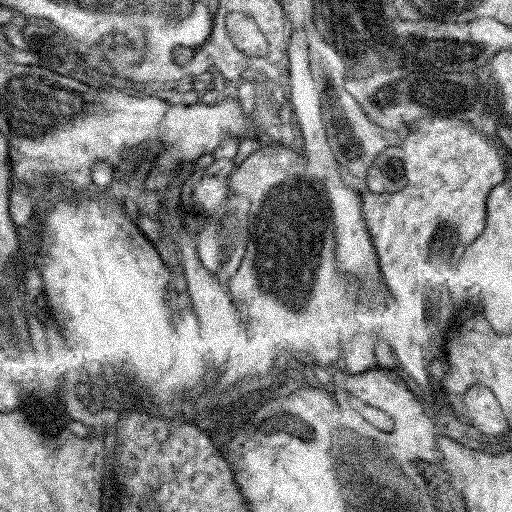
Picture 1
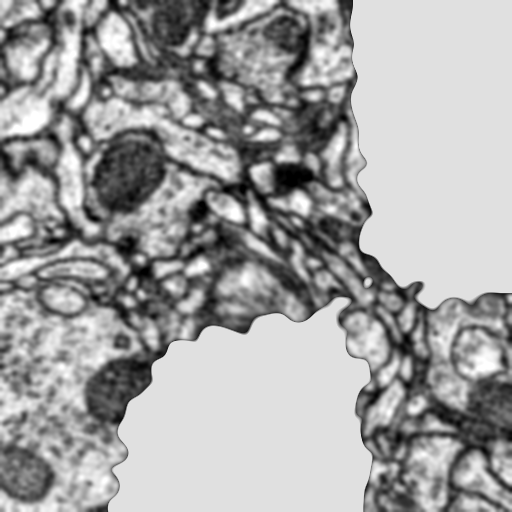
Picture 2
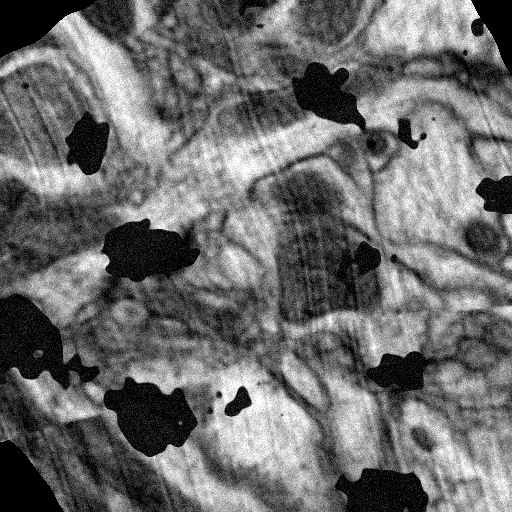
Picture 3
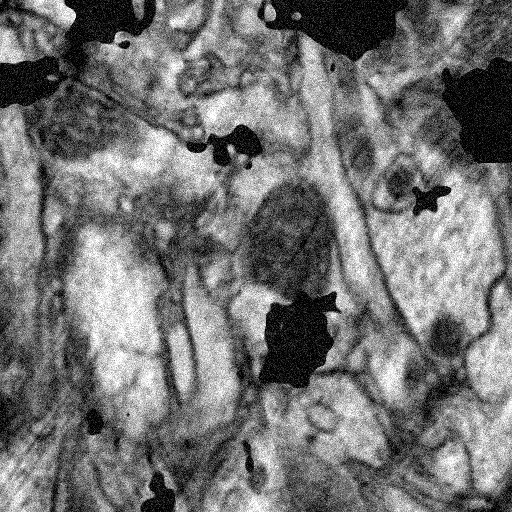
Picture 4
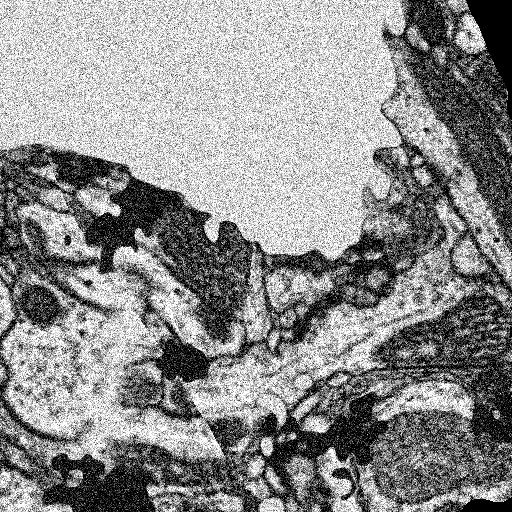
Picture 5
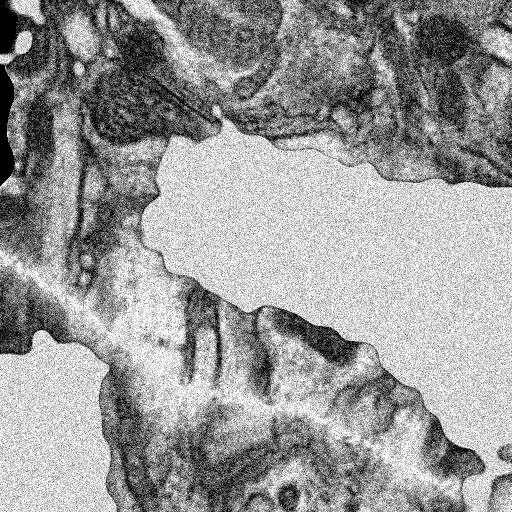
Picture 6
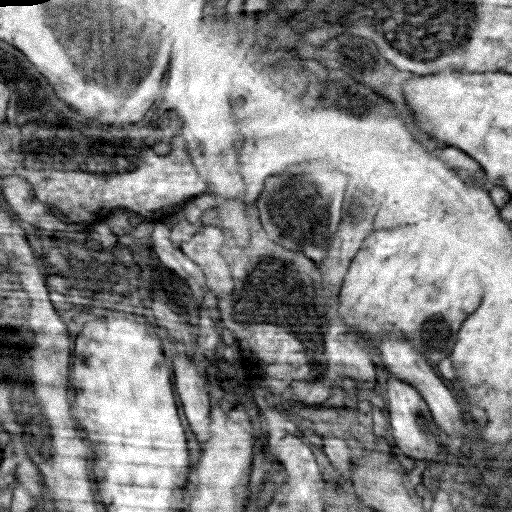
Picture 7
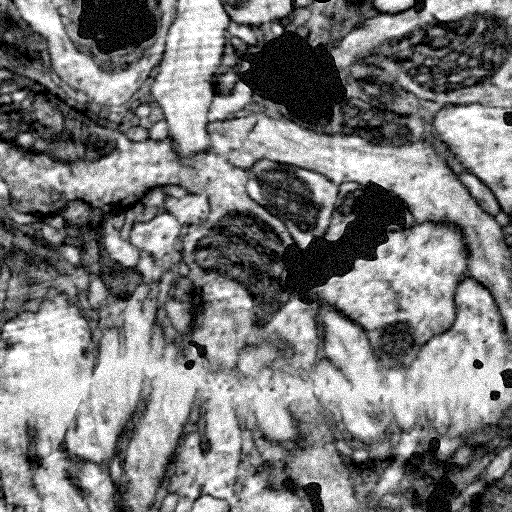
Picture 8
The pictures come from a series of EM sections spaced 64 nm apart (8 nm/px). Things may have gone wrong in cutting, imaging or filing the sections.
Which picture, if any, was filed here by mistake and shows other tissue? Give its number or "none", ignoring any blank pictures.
2

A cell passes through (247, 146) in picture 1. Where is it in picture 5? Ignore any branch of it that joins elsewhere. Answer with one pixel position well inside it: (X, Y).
(273, 338)

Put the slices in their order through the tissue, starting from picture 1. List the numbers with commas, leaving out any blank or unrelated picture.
1, 4, 6, 5, 3, 8, 7

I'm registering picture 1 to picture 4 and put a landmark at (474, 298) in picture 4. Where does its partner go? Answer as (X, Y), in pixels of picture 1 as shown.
(472, 201)

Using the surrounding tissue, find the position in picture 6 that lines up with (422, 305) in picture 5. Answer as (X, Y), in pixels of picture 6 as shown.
(154, 159)

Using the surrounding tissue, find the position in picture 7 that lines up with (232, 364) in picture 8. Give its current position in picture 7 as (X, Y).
(304, 394)

